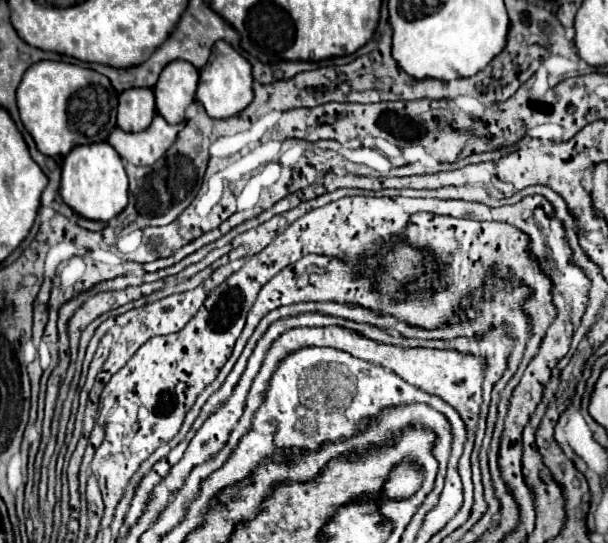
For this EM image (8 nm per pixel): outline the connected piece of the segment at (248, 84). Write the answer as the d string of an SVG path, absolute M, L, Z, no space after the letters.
M220 40L218 44L214 44L204 70L200 70L196 100L206 108L210 118L230 118L240 114L252 102L252 82L250 62L240 56L230 44Z

